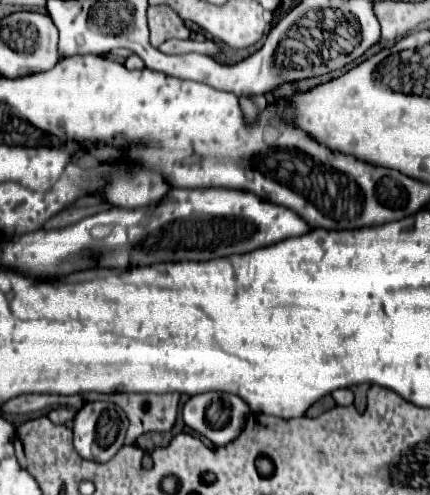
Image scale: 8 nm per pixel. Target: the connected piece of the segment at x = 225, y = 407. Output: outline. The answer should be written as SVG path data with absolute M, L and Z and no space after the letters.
M207 391L207 393L199 393L189 397L189 401L183 405L183 421L187 427L191 427L193 431L197 431L199 435L207 437L213 445L217 447L225 447L227 443L235 441L245 425L249 413L249 405L233 393L221 393L221 391Z

